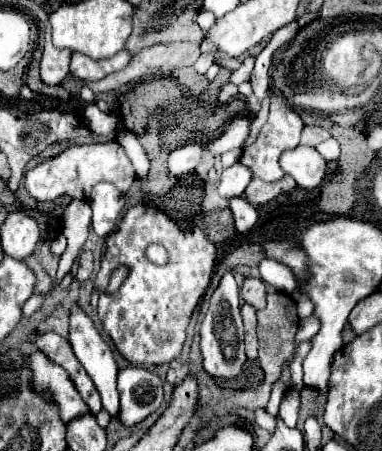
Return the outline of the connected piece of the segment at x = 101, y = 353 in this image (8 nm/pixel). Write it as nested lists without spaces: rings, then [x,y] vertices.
[[[75,301],[69,313],[69,325],[71,325],[71,335],[69,335],[69,343],[75,351],[75,357],[79,359],[79,363],[85,367],[85,371],[89,373],[89,377],[93,379],[97,391],[101,393],[103,399],[103,409],[109,411],[111,417],[117,417],[117,409],[119,409],[119,393],[117,393],[117,363],[110,347],[101,337],[99,329],[95,327],[95,321],[79,307],[79,303]]]

